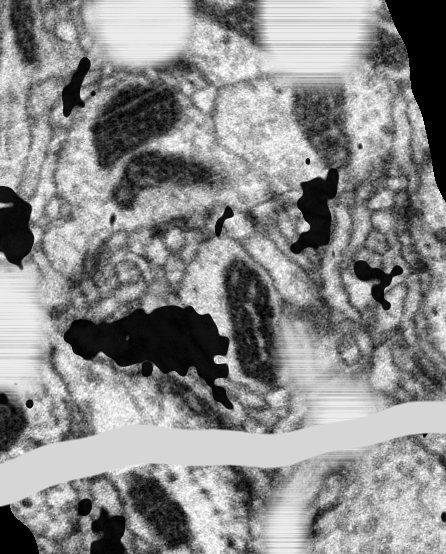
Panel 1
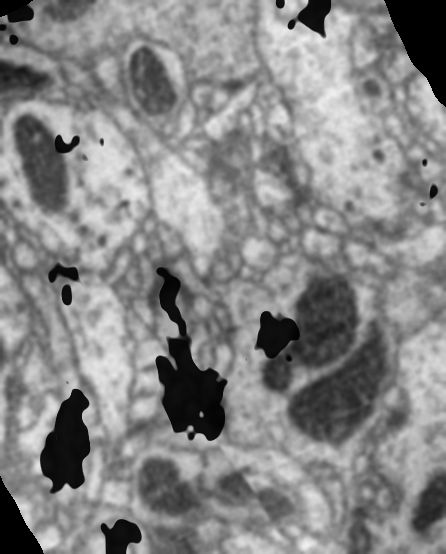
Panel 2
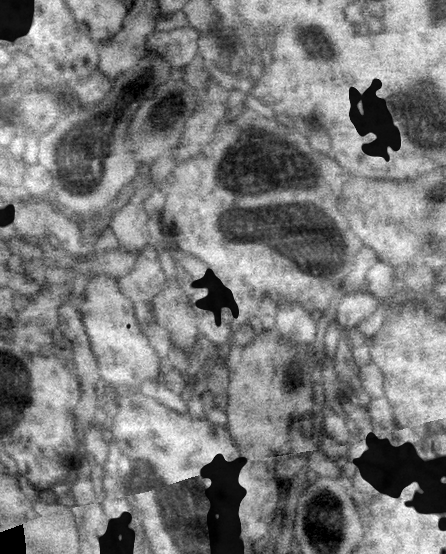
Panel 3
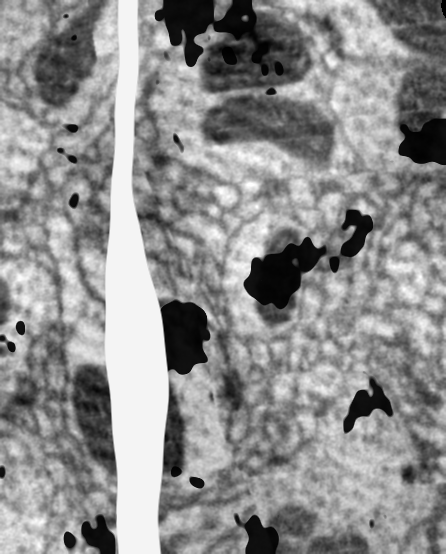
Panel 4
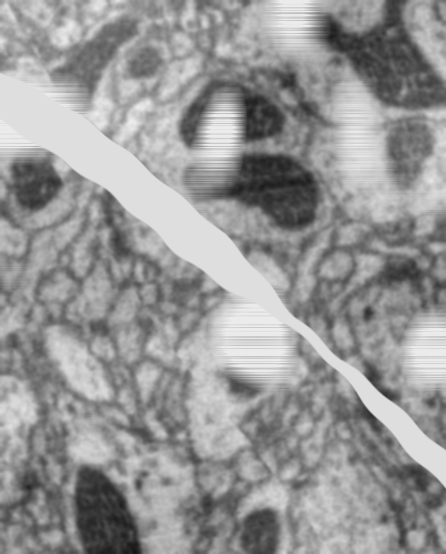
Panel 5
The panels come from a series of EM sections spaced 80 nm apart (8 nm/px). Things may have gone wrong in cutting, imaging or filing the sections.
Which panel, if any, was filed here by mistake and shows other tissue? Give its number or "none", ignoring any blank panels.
none

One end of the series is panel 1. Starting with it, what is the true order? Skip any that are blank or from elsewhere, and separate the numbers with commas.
1, 4, 5, 3, 2

